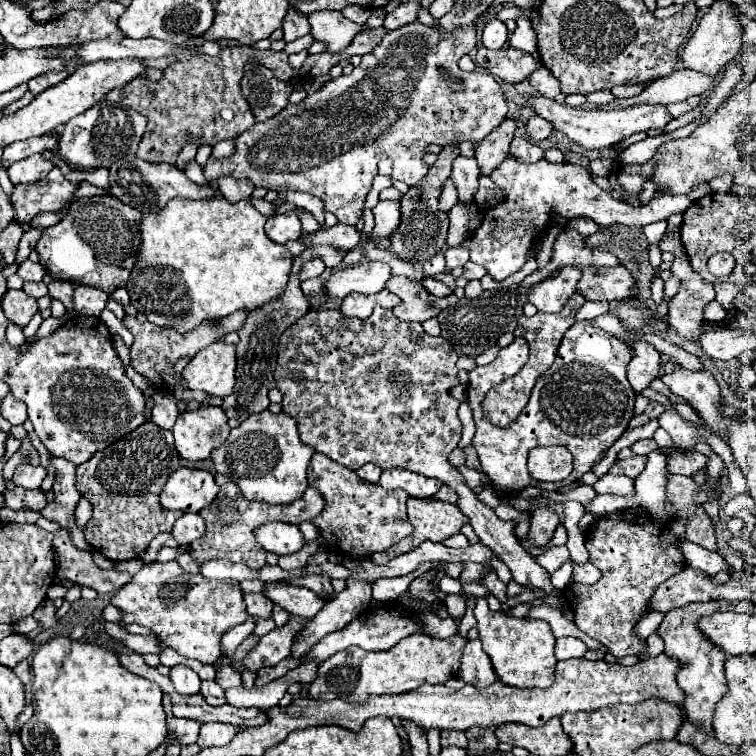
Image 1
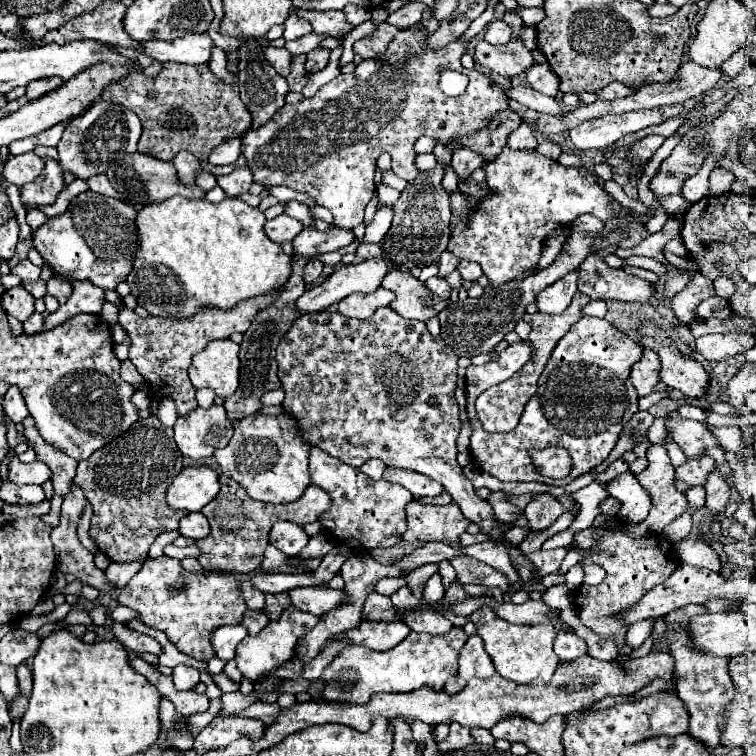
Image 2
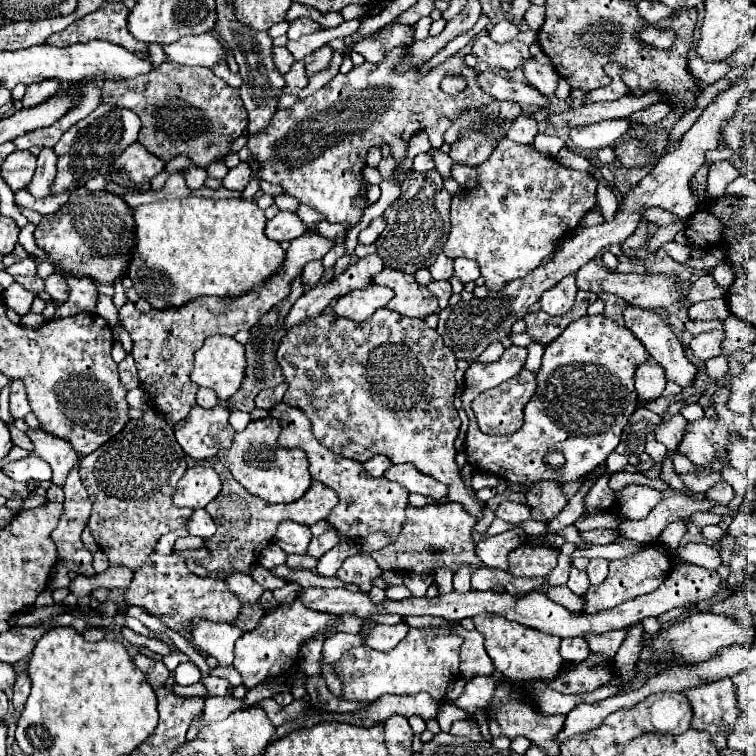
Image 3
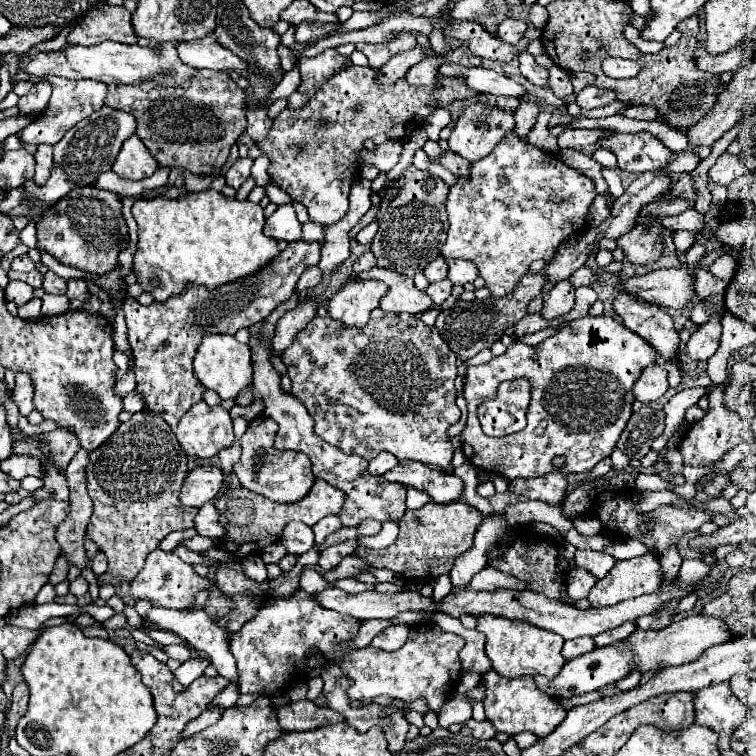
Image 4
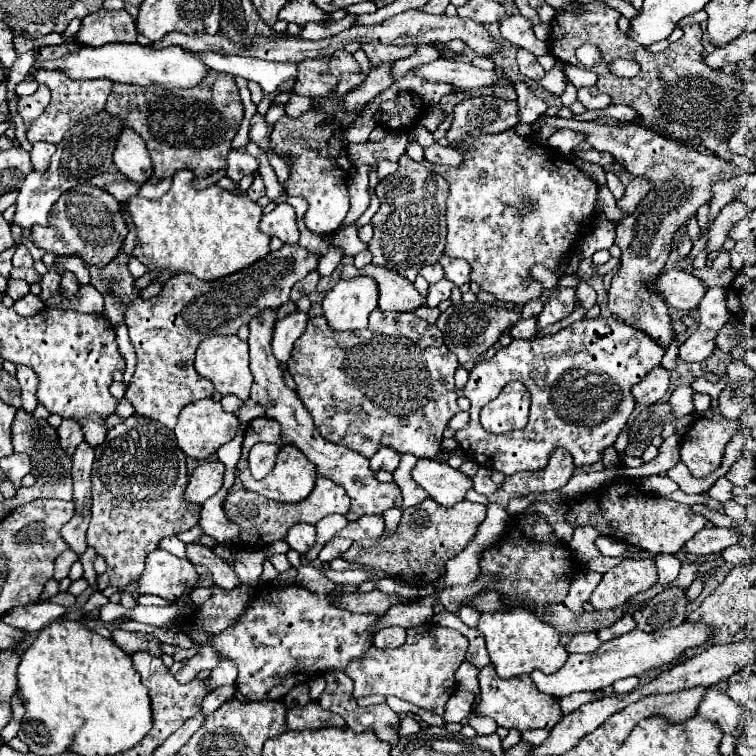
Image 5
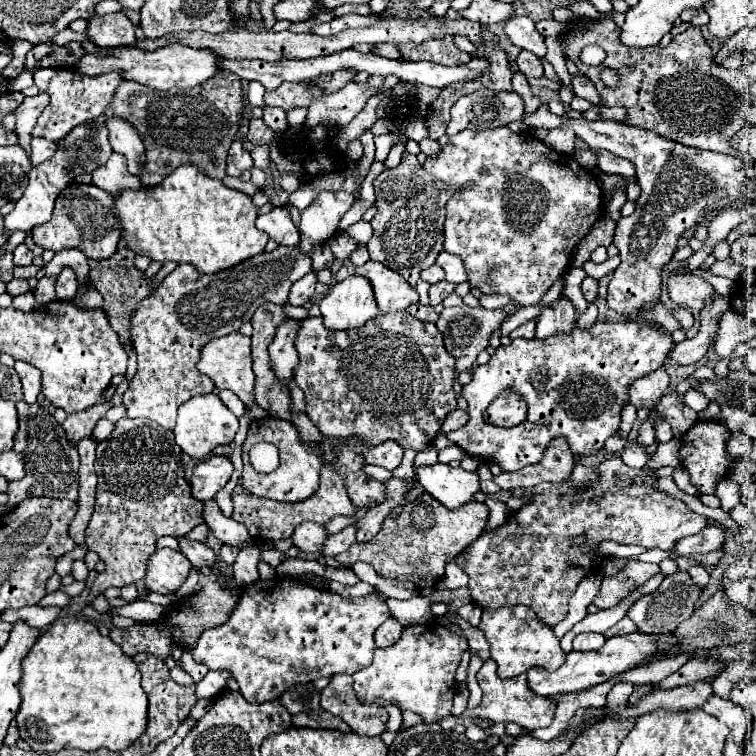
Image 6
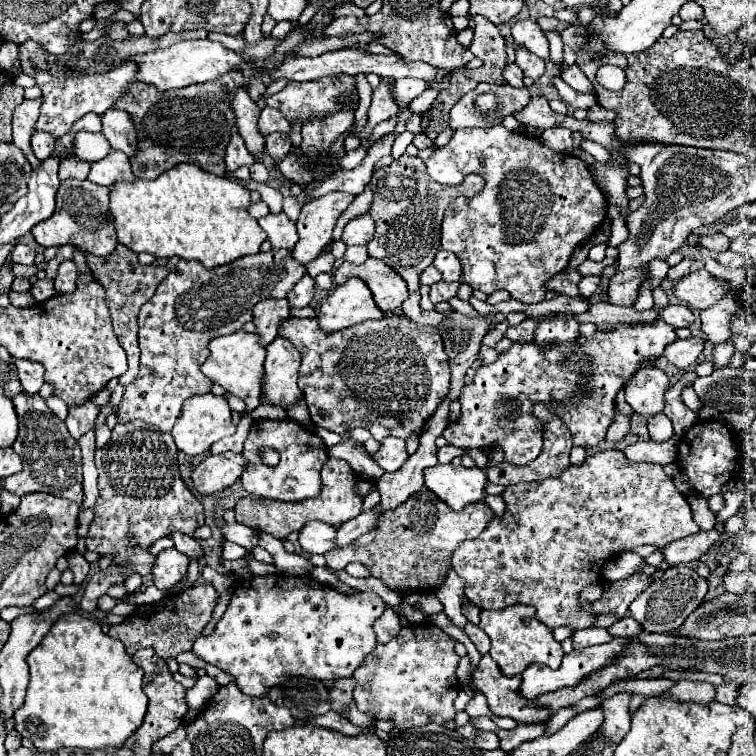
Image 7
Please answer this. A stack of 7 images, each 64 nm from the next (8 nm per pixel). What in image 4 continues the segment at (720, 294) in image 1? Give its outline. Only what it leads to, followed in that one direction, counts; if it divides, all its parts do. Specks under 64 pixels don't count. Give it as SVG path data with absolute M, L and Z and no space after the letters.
M724 254L710 265L709 270L716 278L730 282L730 278L734 276L734 270L736 270L736 262L734 262L732 256Z

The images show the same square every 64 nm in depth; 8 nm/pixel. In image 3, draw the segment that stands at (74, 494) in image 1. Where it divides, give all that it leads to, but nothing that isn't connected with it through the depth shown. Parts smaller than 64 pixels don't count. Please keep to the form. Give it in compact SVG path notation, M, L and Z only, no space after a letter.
M30 430L28 432L28 438L32 440L32 444L34 444L34 456L38 456L38 458L42 458L44 462L48 462L50 464L50 468L52 468L52 472L54 472L54 476L52 476L52 484L56 484L56 486L64 486L64 482L66 482L66 476L68 476L68 472L76 466L76 462L78 462L78 456L76 456L76 452L72 452L70 448L68 448L68 444L64 444L62 440L56 440L56 436L52 438L52 436L48 436L48 434L44 434L42 430Z

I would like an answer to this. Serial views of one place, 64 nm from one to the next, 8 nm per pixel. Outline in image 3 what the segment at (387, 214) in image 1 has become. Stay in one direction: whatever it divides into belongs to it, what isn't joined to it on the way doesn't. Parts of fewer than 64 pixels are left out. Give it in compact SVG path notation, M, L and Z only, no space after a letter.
M380 216L380 218L374 218L374 220L370 222L370 226L360 232L360 236L358 236L360 244L374 244L374 242L378 240L378 236L382 234L384 228L386 228L386 220L384 220L382 216Z

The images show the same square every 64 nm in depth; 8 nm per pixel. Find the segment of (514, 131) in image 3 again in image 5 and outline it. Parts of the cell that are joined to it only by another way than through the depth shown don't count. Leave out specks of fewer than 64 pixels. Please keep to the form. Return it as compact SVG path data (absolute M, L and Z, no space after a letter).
M516 82L516 94L518 94L518 116L520 116L520 124L534 124L538 120L538 116L542 116L546 112L546 102L536 98L532 94L532 90L528 88L528 84L524 82Z

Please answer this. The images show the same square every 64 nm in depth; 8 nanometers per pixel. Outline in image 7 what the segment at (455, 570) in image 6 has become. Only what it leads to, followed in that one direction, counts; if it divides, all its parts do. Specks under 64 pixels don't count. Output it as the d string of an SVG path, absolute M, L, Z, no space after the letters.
M450 568L448 570L448 576L446 576L446 582L438 588L438 590L434 590L434 594L438 596L438 600L444 604L444 612L452 618L452 622L456 624L456 626L460 626L462 628L462 624L466 622L466 618L464 618L464 614L462 614L462 604L460 604L460 600L462 600L462 592L464 590L464 580L460 580L460 576L454 572L454 568Z

